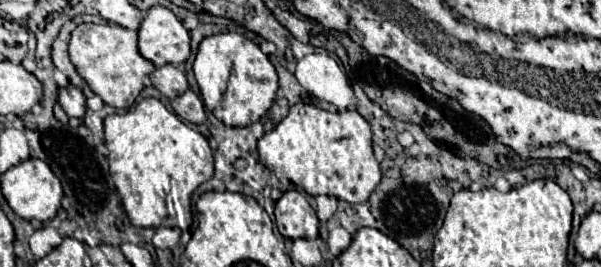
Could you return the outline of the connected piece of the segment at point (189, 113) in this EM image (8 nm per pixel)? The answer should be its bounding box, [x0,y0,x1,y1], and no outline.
[172,90,206,124]

